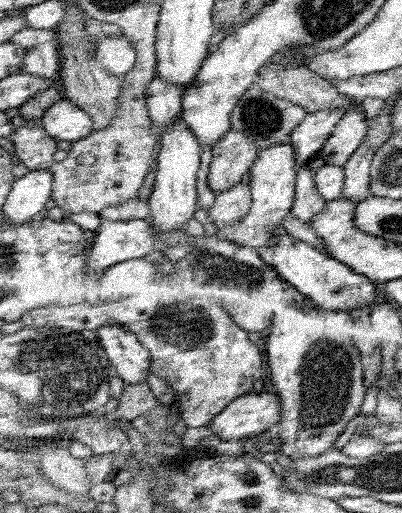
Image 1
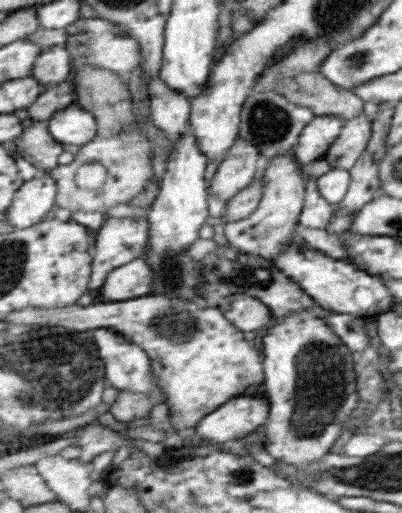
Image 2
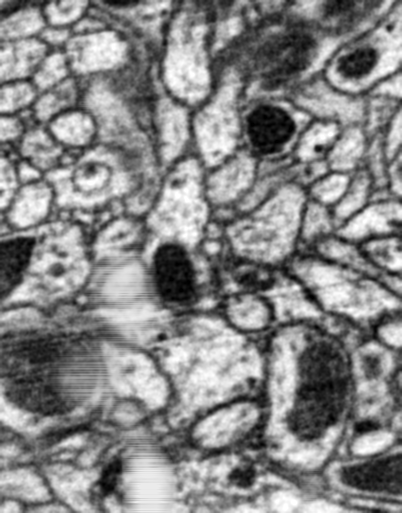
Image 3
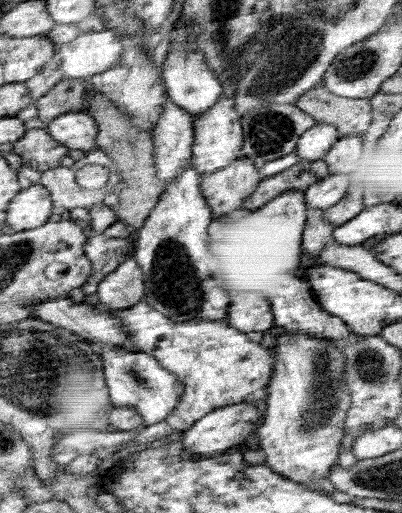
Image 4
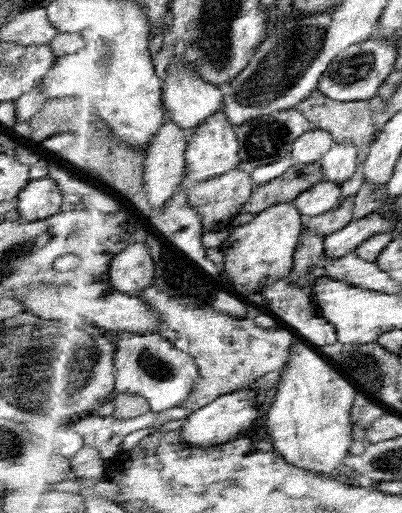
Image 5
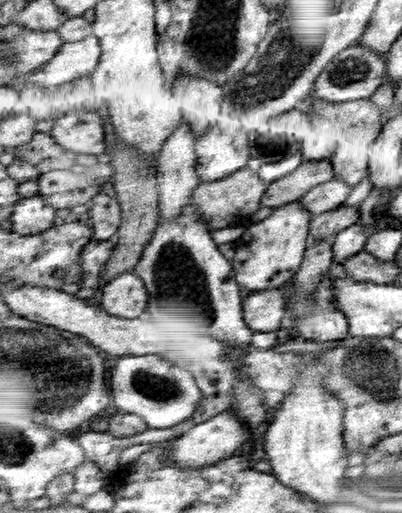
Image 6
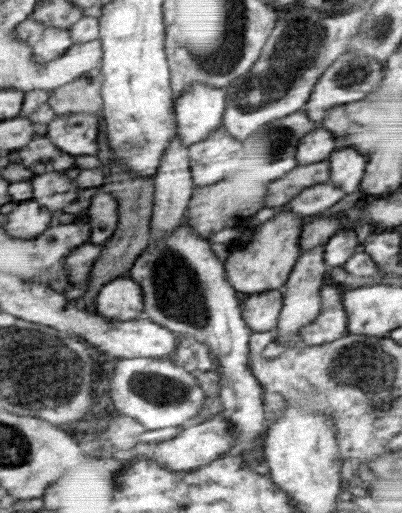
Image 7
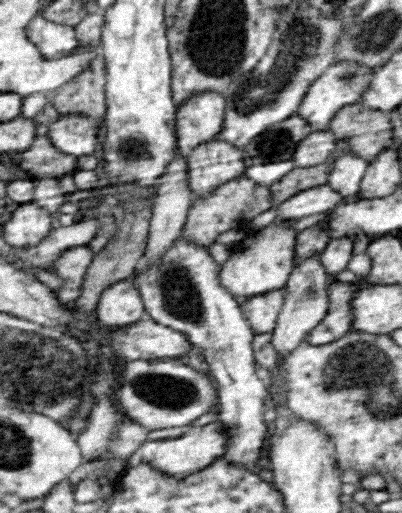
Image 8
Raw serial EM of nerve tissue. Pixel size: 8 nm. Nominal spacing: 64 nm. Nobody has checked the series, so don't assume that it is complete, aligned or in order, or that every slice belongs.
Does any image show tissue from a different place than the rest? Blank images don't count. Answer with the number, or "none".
none

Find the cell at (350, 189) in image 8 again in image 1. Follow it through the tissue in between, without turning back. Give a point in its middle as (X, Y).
(348, 138)

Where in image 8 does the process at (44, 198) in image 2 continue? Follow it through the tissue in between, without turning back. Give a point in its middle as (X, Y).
(30, 224)

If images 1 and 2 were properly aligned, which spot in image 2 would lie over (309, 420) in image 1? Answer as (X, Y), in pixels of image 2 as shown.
(302, 419)

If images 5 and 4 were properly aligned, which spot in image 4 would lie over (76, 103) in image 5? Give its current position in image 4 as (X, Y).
(81, 85)

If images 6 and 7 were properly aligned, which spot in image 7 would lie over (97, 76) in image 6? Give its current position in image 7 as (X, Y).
(102, 75)

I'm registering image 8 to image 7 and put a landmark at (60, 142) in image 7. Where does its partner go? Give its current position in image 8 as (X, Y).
(60, 142)

